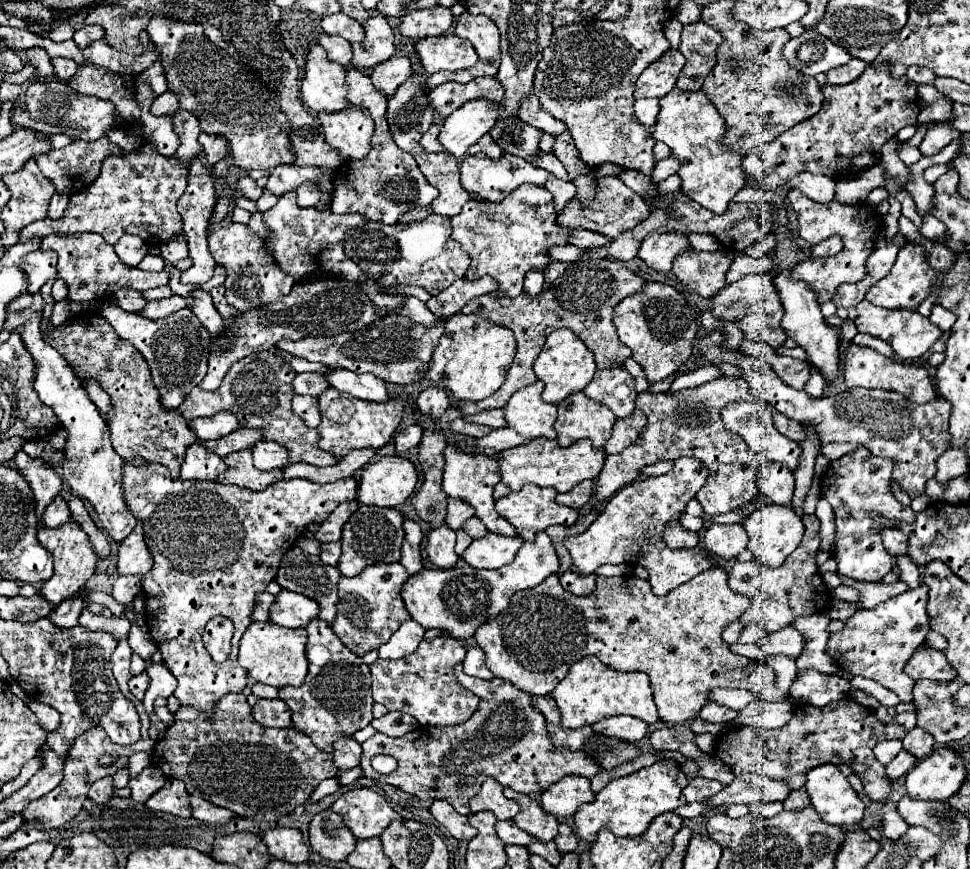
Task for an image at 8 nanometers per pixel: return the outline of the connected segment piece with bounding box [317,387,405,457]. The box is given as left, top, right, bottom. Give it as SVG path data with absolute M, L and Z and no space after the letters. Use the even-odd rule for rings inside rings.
M327 387L319 395L319 407L321 407L321 413L323 413L323 421L317 427L317 431L319 431L319 447L323 451L333 453L335 457L343 457L351 449L365 449L365 447L381 449L383 445L387 445L391 441L391 437L395 435L397 425L401 423L401 417L403 417L403 411L405 411L405 401L389 397L385 403L375 403L375 401L363 401L363 399L349 397L347 403L353 403L353 415L351 415L351 419L347 423L335 423L329 417L325 417L327 415L327 407L335 399L343 399L343 397L347 397L347 395L335 391L333 387Z

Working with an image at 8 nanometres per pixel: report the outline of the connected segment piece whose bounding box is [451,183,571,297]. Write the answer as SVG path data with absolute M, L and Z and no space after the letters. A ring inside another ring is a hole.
M521 185L511 195L507 195L501 203L491 203L471 199L463 207L463 211L451 219L453 239L461 243L463 251L471 257L471 267L467 271L467 279L479 279L483 275L493 277L499 283L499 291L491 295L499 297L517 297L523 291L523 277L529 269L545 269L549 265L549 255L545 253L551 245L567 245L567 235L571 229L557 225L557 211L553 207L553 195L537 185Z

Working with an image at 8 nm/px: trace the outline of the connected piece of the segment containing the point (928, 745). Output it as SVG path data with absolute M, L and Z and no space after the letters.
M915 727L903 739L903 749L917 755L917 759L923 759L933 751L933 743L935 743L935 739L931 739L931 735L927 731Z

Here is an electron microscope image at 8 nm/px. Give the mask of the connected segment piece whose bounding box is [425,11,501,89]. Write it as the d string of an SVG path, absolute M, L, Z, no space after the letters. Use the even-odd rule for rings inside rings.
M467 11L457 19L455 35L471 41L475 47L479 61L475 67L461 69L461 71L441 71L427 77L425 87L433 89L445 81L457 81L457 83L469 83L477 77L489 77L497 75L501 53L499 53L499 29L491 19L485 15L469 15Z

